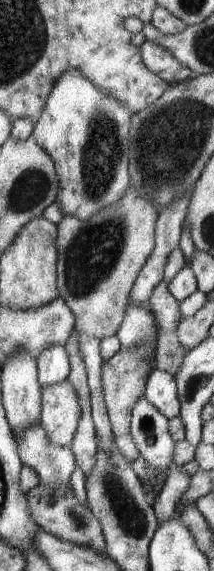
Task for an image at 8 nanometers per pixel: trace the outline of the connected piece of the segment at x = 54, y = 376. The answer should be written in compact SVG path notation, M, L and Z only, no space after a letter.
M64 345L48 347L37 358L37 379L41 390L66 381L70 369Z

